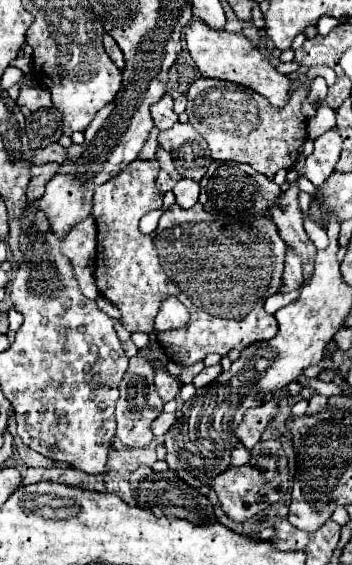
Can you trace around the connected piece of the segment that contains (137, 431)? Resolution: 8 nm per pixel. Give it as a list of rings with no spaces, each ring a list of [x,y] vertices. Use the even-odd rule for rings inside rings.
[[[133,356],[129,360],[129,368],[119,384],[119,400],[115,408],[115,422],[117,422],[117,438],[131,448],[143,448],[153,442],[153,432],[151,432],[151,422],[163,412],[163,400],[155,392],[153,386],[153,376],[155,376],[155,366],[143,358],[143,356]]]

